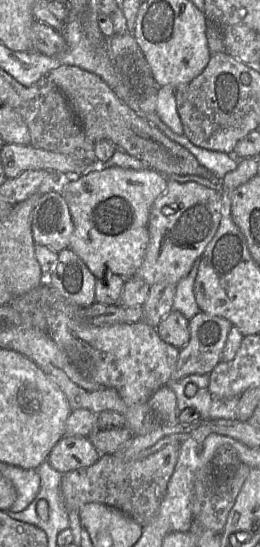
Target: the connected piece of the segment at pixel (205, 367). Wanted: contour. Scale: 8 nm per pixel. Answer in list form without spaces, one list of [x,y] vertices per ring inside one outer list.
[[[199,312],[189,319],[190,339],[180,349],[171,380],[192,374],[210,374],[221,362],[221,353],[233,325],[223,317]]]

